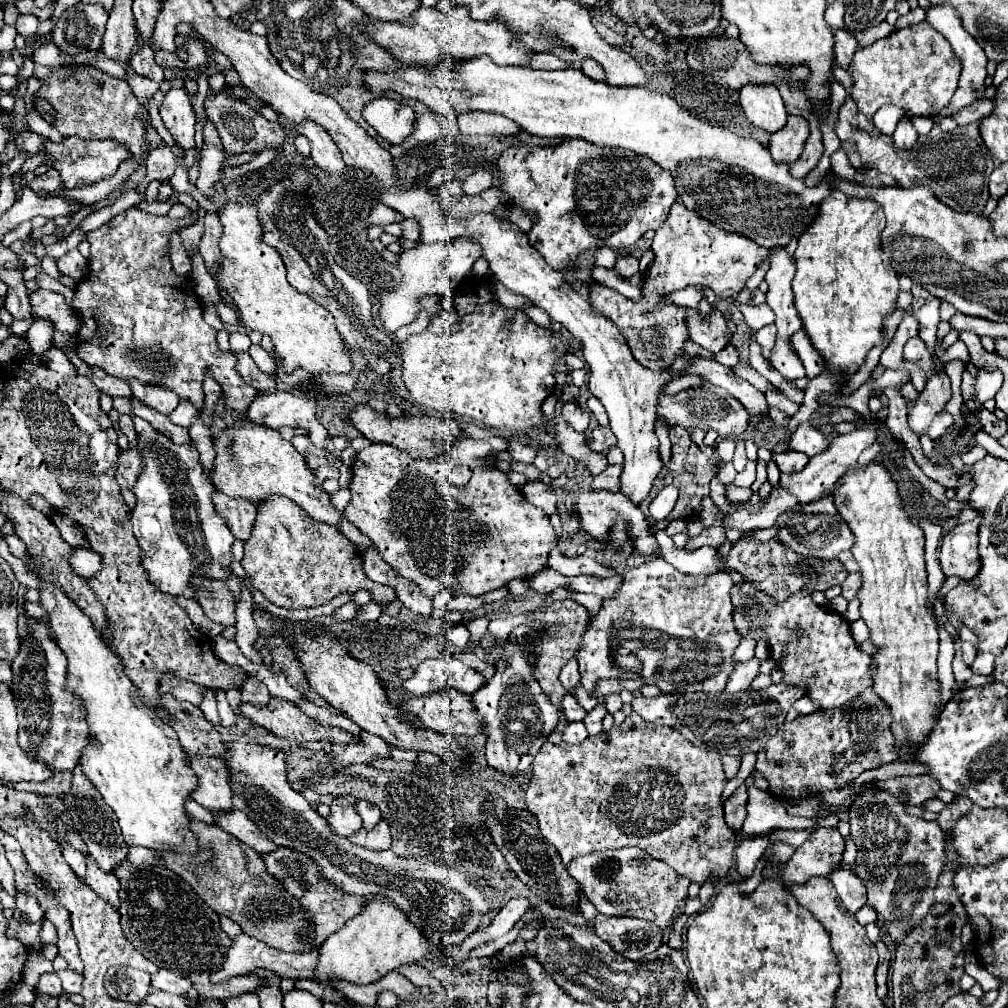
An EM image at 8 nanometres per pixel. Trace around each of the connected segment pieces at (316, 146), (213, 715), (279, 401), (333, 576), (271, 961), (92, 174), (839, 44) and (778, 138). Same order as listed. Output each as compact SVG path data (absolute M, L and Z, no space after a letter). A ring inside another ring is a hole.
M300 122L300 124L292 124L296 128L298 134L306 136L310 140L310 148L312 148L312 160L316 166L320 166L322 170L328 172L342 172L344 168L344 160L340 158L340 150L336 150L336 144L332 142L332 138L320 130L320 126L316 126L314 122Z
M206 690L204 692L204 700L200 704L200 710L204 712L204 716L212 722L212 724L220 724L220 718L218 718L218 710L216 710L216 692L214 690Z
M290 392L260 394L248 412L244 414L246 422L268 426L278 430L282 426L306 428L308 437L315 446L326 448L329 434L323 425L316 420L316 402L304 400L306 396L294 396Z
M270 496L258 506L256 526L252 538L244 546L244 570L250 574L252 584L276 606L286 610L316 608L328 604L338 594L354 594L368 590L372 600L382 608L396 598L390 586L372 582L360 562L360 552L352 542L342 536L334 526L312 522L300 506L282 496Z
M238 934L236 938L232 938L232 946L228 950L224 966L212 978L216 978L216 982L224 982L224 980L234 978L234 976L252 974L258 968L266 968L266 970L272 970L274 974L278 974L280 978L316 980L316 962L318 962L316 950L314 952L306 952L306 954L288 954L288 952L280 952L280 950L270 948L264 942L260 942L260 940L256 940L256 938L248 936L248 934Z
M22 132L22 134L18 134L16 144L18 144L18 150L20 152L26 150L28 156L34 156L40 150L46 150L46 162L62 174L62 182L66 188L82 188L82 186L90 186L98 180L104 180L104 178L112 176L122 162L134 158L132 152L126 146L118 144L116 140L82 140L76 136L70 136L70 138L64 138L62 142L54 144L52 140L40 136L40 134Z
M834 30L834 34L836 34L836 62L842 70L848 70L848 62L852 60L858 42L850 32L844 30Z
M790 116L786 126L772 134L770 138L770 154L776 164L794 164L804 150L804 144L810 136L810 126L800 116Z

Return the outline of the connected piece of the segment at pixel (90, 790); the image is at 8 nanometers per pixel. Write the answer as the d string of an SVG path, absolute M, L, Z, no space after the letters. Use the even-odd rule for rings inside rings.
M76 764L74 772L72 772L72 788L64 794L64 804L68 808L68 816L74 824L74 828L78 830L78 834L82 836L82 840L88 846L90 856L96 860L96 864L108 872L114 874L114 870L126 862L128 856L128 846L120 834L120 826L116 822L116 814L112 808L108 808L108 804L100 798L100 792L92 786L92 782L88 782L88 778L84 776L84 772L80 770L80 764Z

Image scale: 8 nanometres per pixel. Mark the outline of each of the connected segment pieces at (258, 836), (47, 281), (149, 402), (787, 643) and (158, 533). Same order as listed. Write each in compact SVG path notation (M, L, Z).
M232 810L230 814L224 814L224 816L216 816L216 824L220 828L224 828L228 834L232 834L234 838L238 838L240 842L244 842L246 846L254 848L256 852L260 854L268 854L272 850L276 850L278 846L266 838L260 828L240 810Z
M39 272L35 280L36 282L38 282L40 288L53 290L55 292L61 293L65 297L68 304L72 306L72 302L75 294L73 290L70 290L69 288L61 284L59 281L52 279L45 272Z
M136 378L128 380L128 384L130 384L130 388L132 388L132 392L134 392L134 398L136 398L138 402L154 408L156 412L160 412L160 414L164 414L164 416L168 416L172 410L176 410L178 402L180 402L180 400L176 398L176 394L172 394L172 392L166 390L166 388L146 386L146 384L140 384L140 380L136 380Z
M742 582L732 588L732 604L736 612L734 624L740 638L766 638L770 644L770 656L784 672L784 682L806 684L808 698L818 706L844 706L848 700L856 698L856 694L862 694L872 686L872 676L868 674L872 656L858 648L848 622L836 612L824 612L822 606L812 602L808 590L792 594L778 606L764 592Z
M132 416L132 420L138 432L138 446L146 460L134 488L136 508L130 520L134 538L140 546L140 564L148 572L148 580L160 592L196 598L192 578L228 580L232 574L234 536L226 528L224 518L214 510L214 486L202 470L198 450L188 444L176 446L138 416Z

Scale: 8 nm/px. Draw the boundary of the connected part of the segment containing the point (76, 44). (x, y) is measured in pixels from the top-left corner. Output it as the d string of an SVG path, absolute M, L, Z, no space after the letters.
M76 4L64 12L52 40L60 56L78 56L84 50L100 50L108 12L100 4Z

